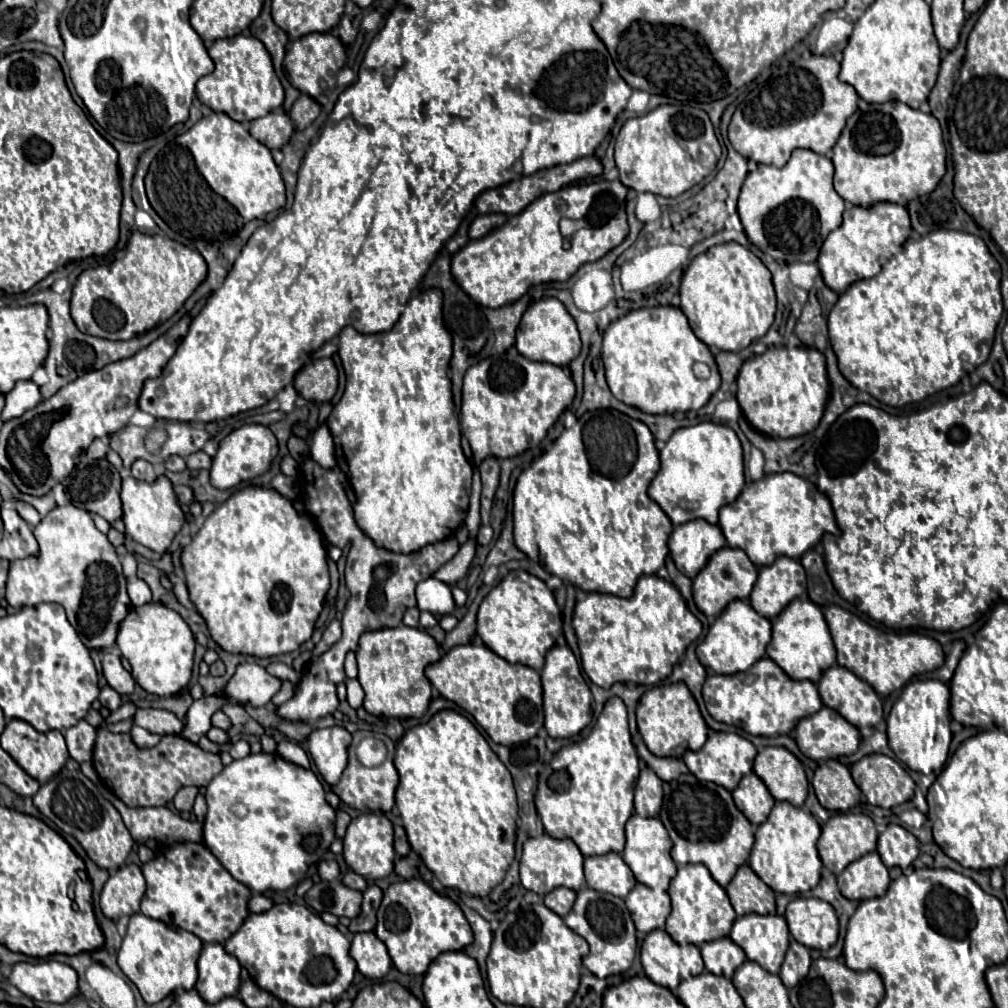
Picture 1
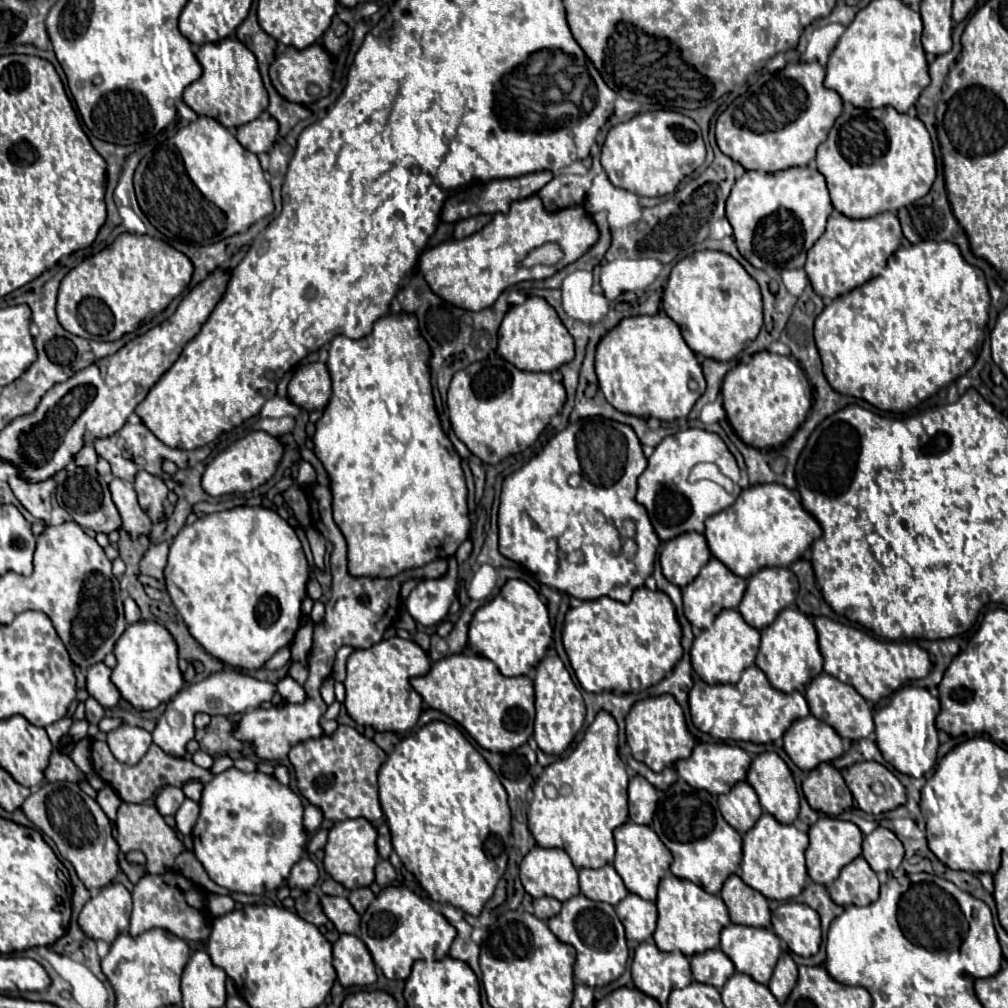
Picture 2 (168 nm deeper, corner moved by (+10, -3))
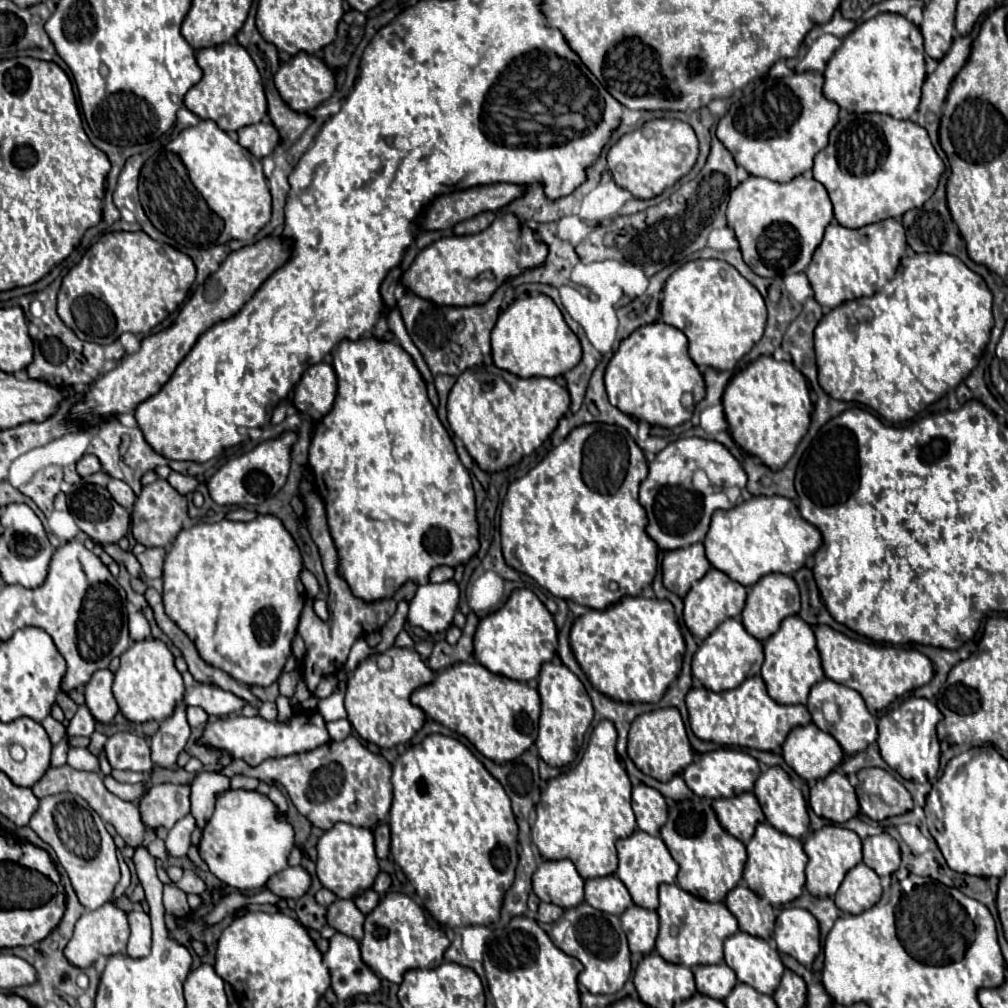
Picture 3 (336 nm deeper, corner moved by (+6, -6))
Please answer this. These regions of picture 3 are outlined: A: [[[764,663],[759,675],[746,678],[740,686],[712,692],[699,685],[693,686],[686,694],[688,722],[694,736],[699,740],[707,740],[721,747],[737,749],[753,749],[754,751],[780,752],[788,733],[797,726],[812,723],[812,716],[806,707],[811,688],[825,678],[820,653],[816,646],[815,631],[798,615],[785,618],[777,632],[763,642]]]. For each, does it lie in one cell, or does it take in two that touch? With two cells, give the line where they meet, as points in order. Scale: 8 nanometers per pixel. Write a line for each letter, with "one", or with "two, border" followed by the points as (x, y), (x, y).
A: two, border (760, 675), (767, 693), (774, 700), (783, 704), (801, 703), (805, 705)

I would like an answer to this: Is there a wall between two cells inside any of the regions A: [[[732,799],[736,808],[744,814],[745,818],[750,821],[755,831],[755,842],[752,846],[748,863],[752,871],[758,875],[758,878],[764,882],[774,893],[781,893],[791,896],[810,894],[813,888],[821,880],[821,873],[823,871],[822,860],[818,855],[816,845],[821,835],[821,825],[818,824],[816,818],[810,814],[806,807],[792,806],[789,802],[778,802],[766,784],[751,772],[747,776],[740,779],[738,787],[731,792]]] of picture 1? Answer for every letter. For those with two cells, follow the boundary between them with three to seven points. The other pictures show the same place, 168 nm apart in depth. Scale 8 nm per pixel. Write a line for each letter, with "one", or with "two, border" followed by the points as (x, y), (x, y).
A: two, border (776, 801), (765, 820), (754, 828)

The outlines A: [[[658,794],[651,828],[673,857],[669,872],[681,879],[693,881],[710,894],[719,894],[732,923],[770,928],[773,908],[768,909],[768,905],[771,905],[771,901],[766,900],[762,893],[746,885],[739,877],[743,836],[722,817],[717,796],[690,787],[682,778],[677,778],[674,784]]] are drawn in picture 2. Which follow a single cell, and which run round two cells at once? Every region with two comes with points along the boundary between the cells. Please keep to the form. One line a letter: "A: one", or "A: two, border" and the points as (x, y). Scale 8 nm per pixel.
A: two, border (737, 873), (730, 874), (723, 881), (719, 894)

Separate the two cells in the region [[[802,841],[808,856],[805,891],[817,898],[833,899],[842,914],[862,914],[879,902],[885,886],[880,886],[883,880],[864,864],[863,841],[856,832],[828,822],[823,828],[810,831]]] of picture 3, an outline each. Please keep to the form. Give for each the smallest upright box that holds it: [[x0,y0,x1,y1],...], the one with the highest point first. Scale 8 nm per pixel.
[[802,822,863,900],[835,862,885,914]]

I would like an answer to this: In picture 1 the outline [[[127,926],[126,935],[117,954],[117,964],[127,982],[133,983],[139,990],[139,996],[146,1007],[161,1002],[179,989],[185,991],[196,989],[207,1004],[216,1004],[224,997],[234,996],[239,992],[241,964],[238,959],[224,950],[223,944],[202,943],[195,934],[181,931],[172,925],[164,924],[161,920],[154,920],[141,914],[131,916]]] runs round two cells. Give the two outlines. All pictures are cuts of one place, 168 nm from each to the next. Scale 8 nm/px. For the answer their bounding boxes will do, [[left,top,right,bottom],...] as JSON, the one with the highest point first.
[[117,914,203,1007],[194,943,241,1004]]

